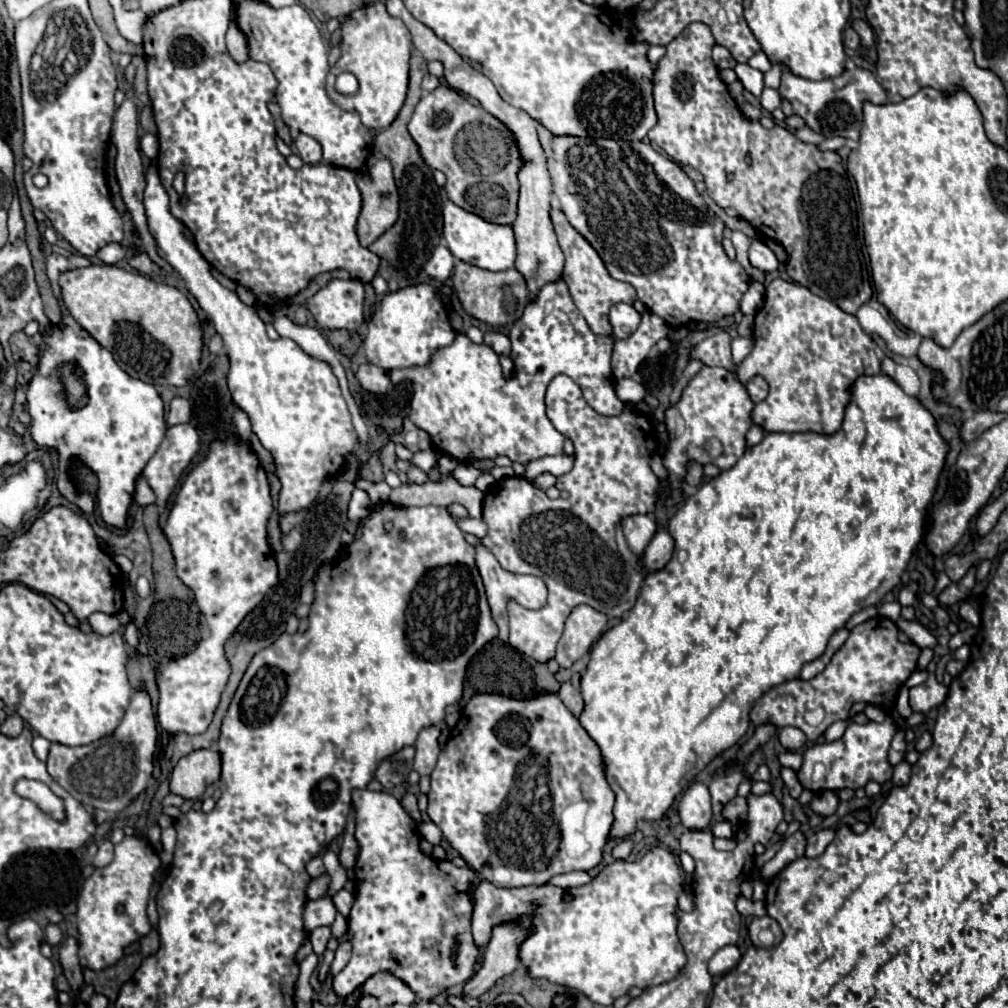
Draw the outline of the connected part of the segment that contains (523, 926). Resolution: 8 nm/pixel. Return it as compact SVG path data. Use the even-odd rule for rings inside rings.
M520 922L520 926L496 926L492 932L492 942L484 952L484 962L480 970L464 984L462 998L480 998L500 978L512 974L520 966L516 950L524 934L528 934L528 922Z

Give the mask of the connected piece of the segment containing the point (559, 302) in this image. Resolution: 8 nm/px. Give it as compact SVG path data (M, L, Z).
M564 280L554 284L546 284L536 302L528 304L522 318L510 330L512 342L512 362L514 362L514 376L510 380L502 378L502 368L498 362L498 354L486 344L472 344L466 334L456 334L450 346L438 348L430 362L424 366L392 370L390 379L393 384L403 380L410 380L414 384L414 396L410 402L408 418L430 434L434 446L444 450L444 454L456 458L458 462L470 462L472 458L496 458L500 454L508 456L512 462L526 464L534 458L562 454L564 440L552 422L546 416L546 388L554 376L566 374L570 376L580 388L586 402L602 416L618 416L624 410L624 402L620 402L614 394L614 376L610 370L610 354L612 354L612 338L596 336L588 330L588 324L580 310L574 306Z

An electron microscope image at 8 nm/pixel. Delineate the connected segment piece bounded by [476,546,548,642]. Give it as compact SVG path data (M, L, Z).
M476 546L476 564L478 564L480 576L484 580L484 588L486 588L488 604L490 604L490 610L492 610L492 618L494 618L496 626L500 628L498 638L502 642L508 642L508 614L506 614L506 604L510 600L514 600L514 602L518 602L524 608L542 608L546 604L546 594L548 594L546 592L546 586L536 576L518 576L518 574L512 574L512 572L504 570L498 564L498 560L494 558L494 554L488 548L484 548L484 546Z

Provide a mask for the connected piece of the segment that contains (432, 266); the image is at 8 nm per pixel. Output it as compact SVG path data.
M438 246L426 264L426 274L436 282L446 282L454 268L454 256L446 246Z

